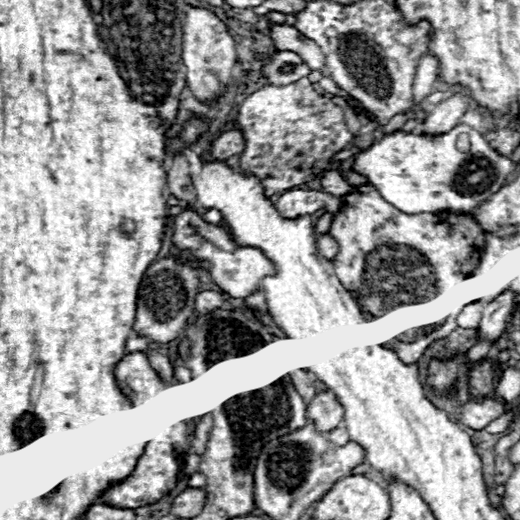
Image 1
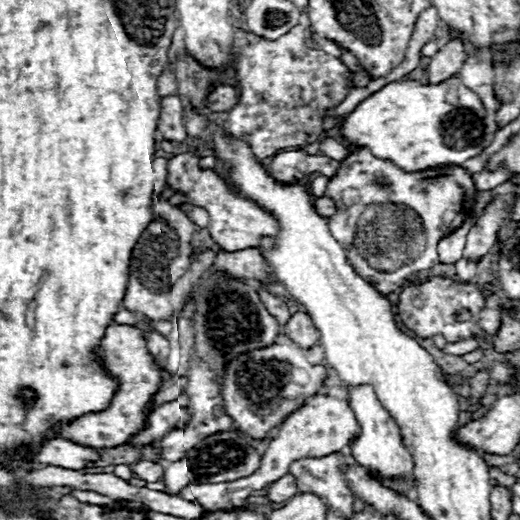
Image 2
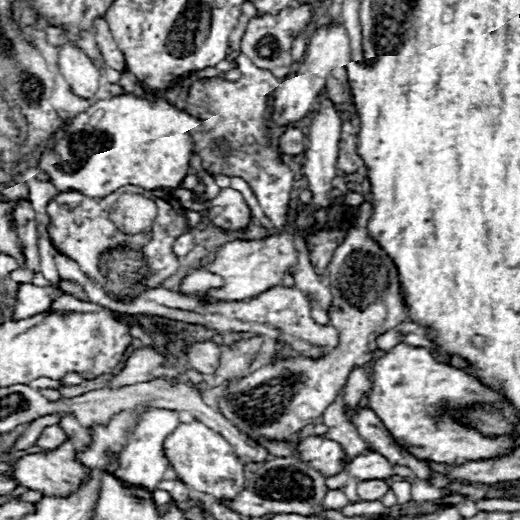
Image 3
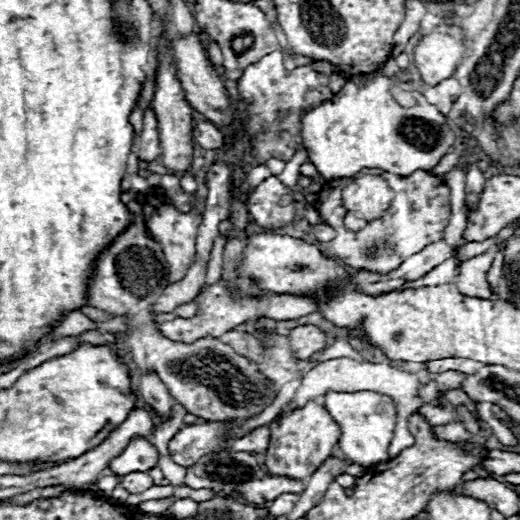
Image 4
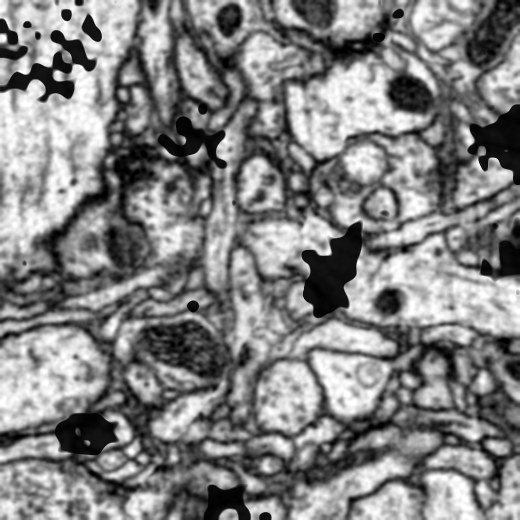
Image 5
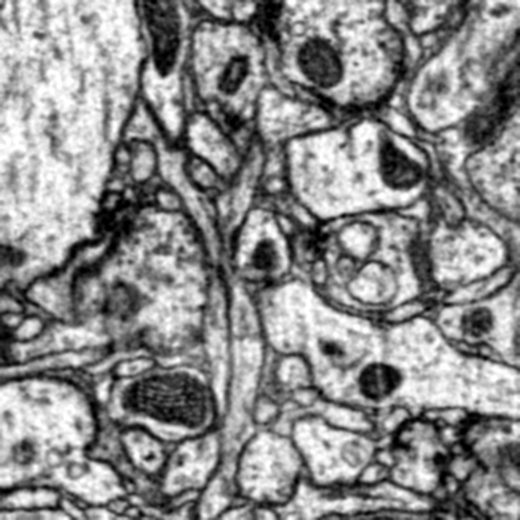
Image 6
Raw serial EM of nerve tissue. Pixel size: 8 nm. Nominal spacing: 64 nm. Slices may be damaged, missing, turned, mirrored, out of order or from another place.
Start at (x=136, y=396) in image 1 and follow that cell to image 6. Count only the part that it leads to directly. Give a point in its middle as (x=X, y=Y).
(x=30, y=428)

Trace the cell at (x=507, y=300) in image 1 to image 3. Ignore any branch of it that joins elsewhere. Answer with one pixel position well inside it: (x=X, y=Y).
(x=24, y=215)

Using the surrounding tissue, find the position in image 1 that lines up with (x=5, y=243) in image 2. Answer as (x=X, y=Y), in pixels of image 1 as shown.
(x=11, y=283)

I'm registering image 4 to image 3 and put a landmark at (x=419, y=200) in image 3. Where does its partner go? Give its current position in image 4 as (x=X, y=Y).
(x=81, y=193)

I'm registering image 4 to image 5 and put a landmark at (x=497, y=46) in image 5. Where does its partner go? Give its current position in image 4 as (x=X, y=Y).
(x=497, y=78)

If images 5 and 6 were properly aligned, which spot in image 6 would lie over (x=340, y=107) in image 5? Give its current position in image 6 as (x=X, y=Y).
(x=346, y=168)

